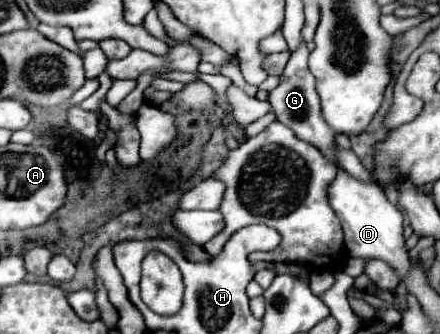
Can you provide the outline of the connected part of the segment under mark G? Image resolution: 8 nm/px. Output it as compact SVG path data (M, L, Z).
M301 41L299 49L291 53L291 59L281 75L281 83L269 93L269 103L277 115L277 119L281 119L283 125L287 125L289 129L293 129L293 133L301 139L311 143L313 147L317 147L337 169L341 169L341 165L337 163L337 147L335 147L335 133L333 129L323 121L321 117L321 105L319 105L319 95L315 91L315 79L307 69L307 57L309 57L309 49L305 45L305 41Z

